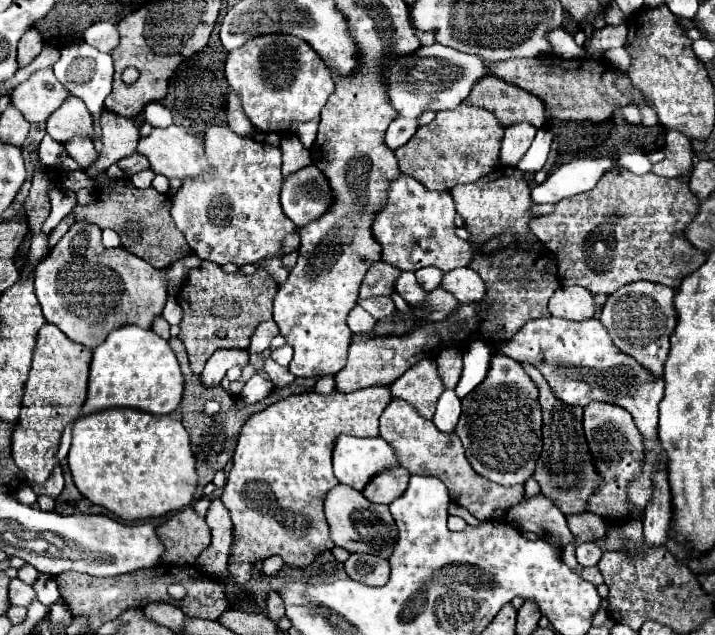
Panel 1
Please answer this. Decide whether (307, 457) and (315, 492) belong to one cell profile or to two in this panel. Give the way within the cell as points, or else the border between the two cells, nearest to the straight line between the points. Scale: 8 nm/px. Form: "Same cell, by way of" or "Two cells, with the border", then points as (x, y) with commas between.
Same cell, by way of (312, 482)

